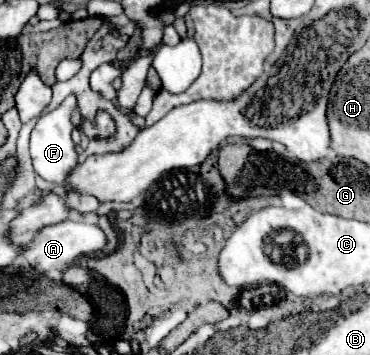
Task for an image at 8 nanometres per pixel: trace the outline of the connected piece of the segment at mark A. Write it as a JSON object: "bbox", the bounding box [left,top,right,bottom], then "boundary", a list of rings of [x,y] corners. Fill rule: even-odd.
{"bbox":[22,220,106,272],"boundary":[[[64,220],[58,222],[54,226],[46,226],[42,228],[30,242],[22,244],[22,256],[36,262],[40,272],[50,272],[50,270],[66,270],[68,266],[72,266],[72,262],[78,256],[84,254],[96,254],[98,250],[102,250],[106,246],[106,234],[100,226],[96,224],[86,224],[80,220]]]}

